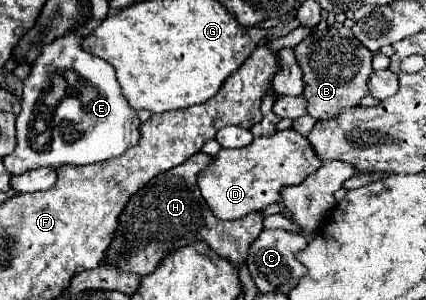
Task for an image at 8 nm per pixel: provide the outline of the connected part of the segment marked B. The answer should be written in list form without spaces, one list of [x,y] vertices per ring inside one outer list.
[[[332,24],[316,26],[296,48],[296,60],[304,72],[304,98],[307,102],[307,114],[316,120],[326,120],[338,116],[346,106],[358,106],[360,98],[368,96],[368,76],[372,70],[372,52],[364,48],[352,30]]]

